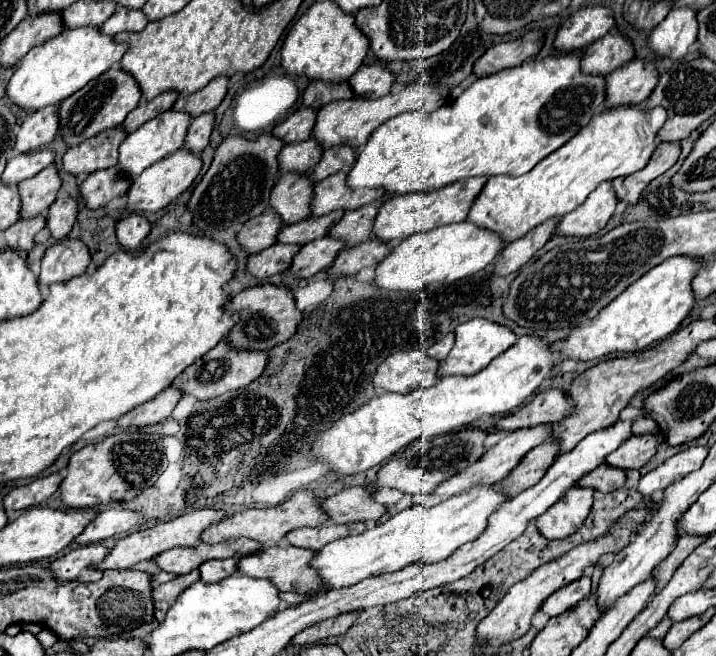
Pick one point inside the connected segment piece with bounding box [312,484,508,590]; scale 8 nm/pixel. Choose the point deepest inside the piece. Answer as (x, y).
(432, 534)

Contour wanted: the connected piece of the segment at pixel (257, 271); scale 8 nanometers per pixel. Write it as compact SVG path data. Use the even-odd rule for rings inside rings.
M272 244L270 248L254 254L248 258L246 270L256 278L270 278L278 272L284 272L290 266L292 256L298 252L300 246L286 246L286 244Z

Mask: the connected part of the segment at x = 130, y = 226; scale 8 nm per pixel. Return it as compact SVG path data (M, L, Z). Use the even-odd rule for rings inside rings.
M130 214L128 218L122 218L116 222L118 242L130 252L138 252L148 234L150 234L150 224L144 216Z

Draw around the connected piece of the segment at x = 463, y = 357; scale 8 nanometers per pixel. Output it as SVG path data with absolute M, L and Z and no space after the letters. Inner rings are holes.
M472 318L468 322L460 324L454 332L456 332L456 344L454 344L452 352L448 354L448 360L444 360L440 364L440 376L476 374L482 368L486 368L498 354L502 354L506 348L510 348L516 342L516 334L508 326L496 324L496 322L484 320L484 318Z

